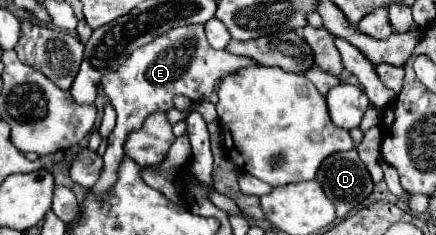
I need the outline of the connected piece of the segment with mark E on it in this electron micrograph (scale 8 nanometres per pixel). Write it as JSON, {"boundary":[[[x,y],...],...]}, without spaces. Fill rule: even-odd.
{"boundary":[[[201,24],[173,28],[173,30],[157,36],[147,46],[141,46],[139,50],[135,50],[123,66],[119,66],[115,72],[109,72],[109,74],[105,74],[105,78],[101,78],[101,86],[105,90],[111,106],[117,110],[117,124],[107,138],[109,146],[107,146],[107,152],[103,154],[105,164],[103,164],[101,176],[99,176],[97,184],[91,188],[91,192],[97,198],[109,196],[109,192],[117,184],[117,178],[119,178],[117,172],[119,172],[119,166],[125,156],[123,154],[125,136],[131,130],[139,128],[147,114],[151,114],[155,110],[171,110],[173,98],[179,94],[183,94],[191,100],[207,98],[225,74],[233,74],[235,70],[241,70],[251,64],[255,64],[251,58],[245,60],[243,56],[235,56],[227,50],[213,50],[207,42],[205,28]]]}

